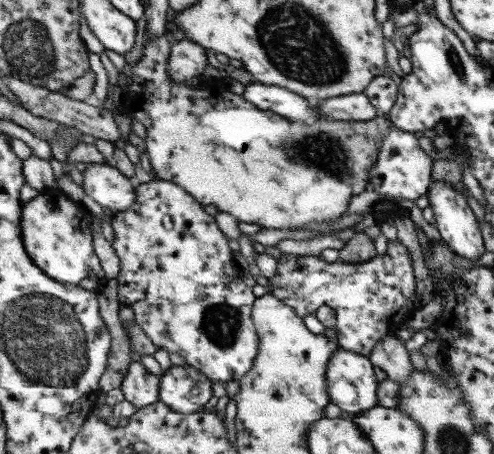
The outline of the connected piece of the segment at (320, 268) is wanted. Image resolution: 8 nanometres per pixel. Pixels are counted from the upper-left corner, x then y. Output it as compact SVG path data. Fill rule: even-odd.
M397 240L389 242L382 255L361 263L326 262L319 256L282 254L277 275L268 278L270 291L283 303L296 309L297 316L313 314L321 305L335 311L335 337L339 348L368 357L368 353L384 335L395 333L411 320L419 302L411 255Z

